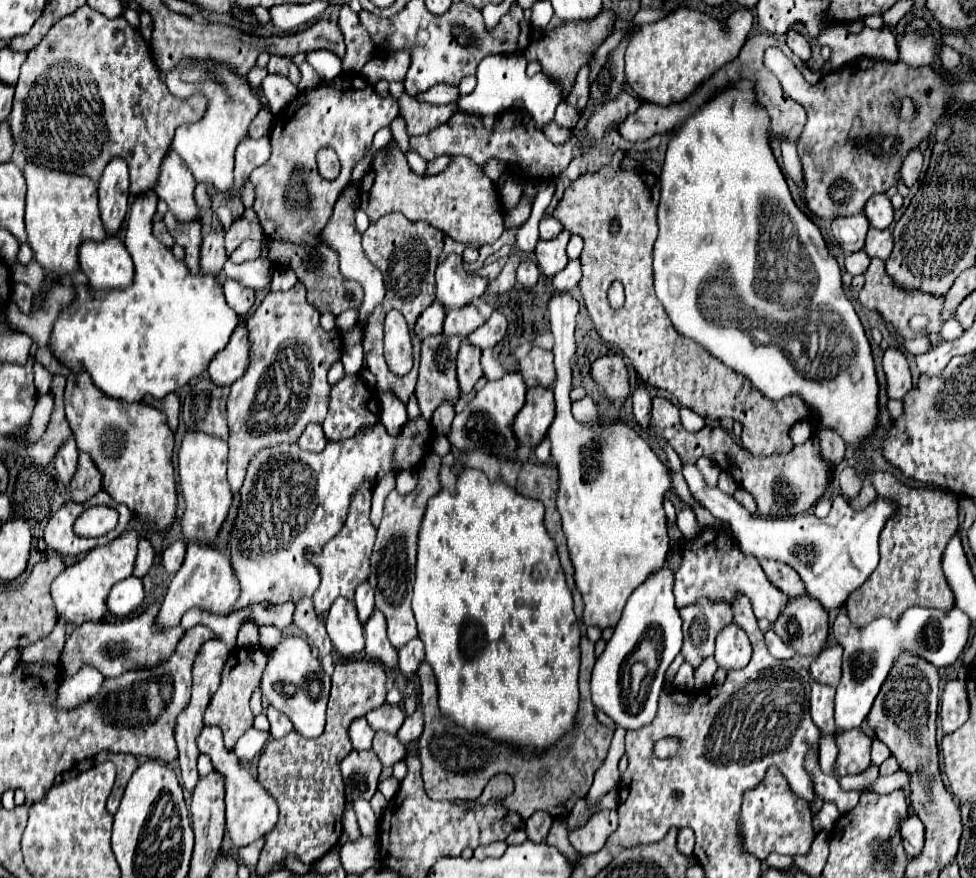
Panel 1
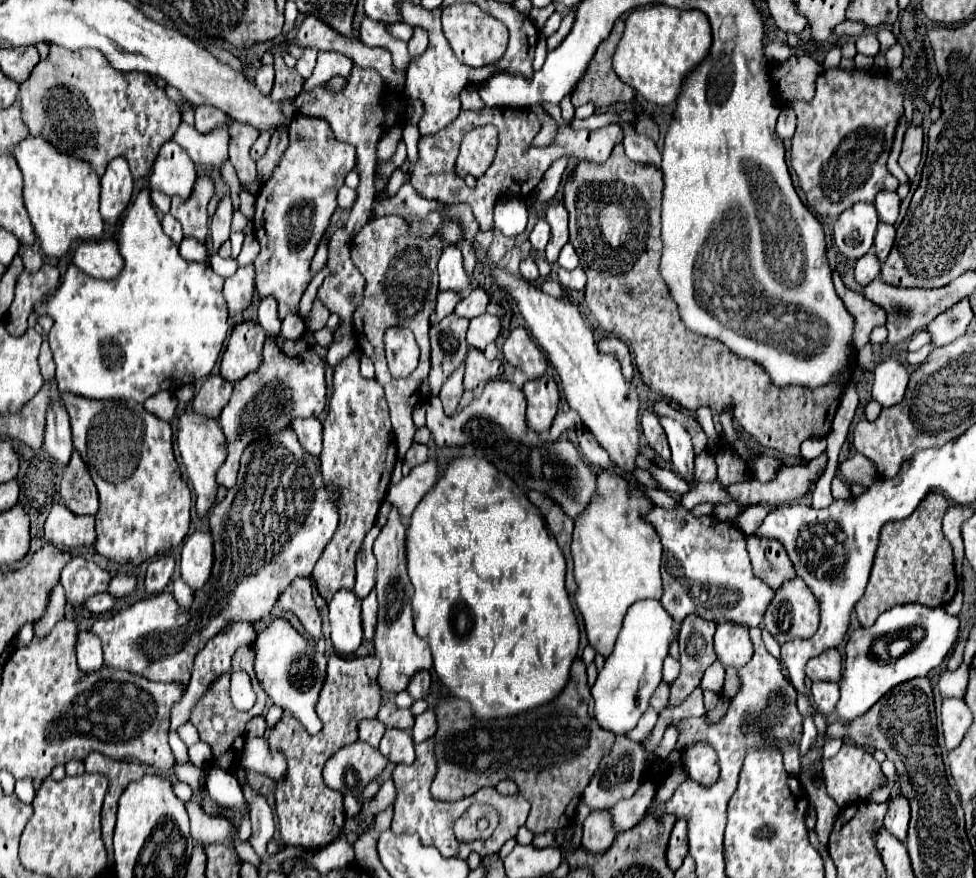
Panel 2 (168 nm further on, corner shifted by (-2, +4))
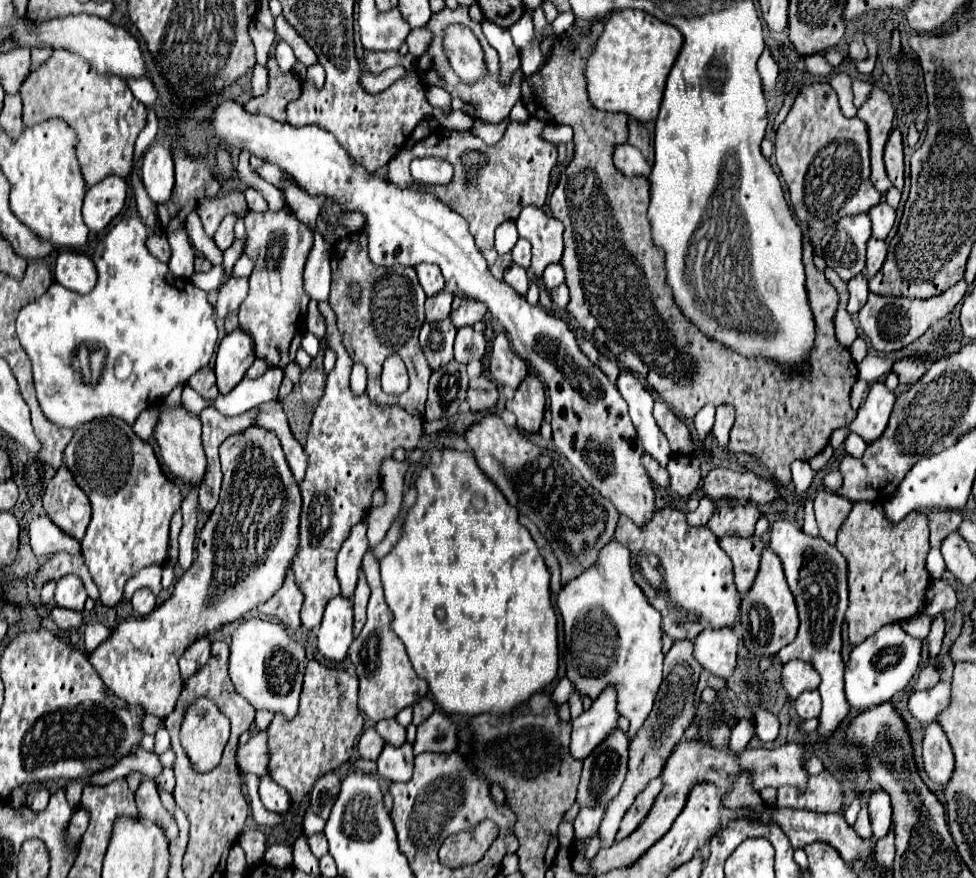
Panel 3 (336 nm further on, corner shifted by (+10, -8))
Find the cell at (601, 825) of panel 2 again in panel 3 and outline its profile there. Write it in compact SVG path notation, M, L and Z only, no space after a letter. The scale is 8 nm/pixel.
M592 807L592 809L580 809L578 817L574 819L574 831L578 841L586 841L596 835L600 829L604 817L604 807Z

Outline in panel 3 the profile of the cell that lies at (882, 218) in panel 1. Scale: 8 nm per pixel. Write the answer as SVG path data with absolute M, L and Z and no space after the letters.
M878 203L868 211L868 217L872 221L872 237L886 239L886 235L890 233L890 229L894 225L896 211L886 203Z

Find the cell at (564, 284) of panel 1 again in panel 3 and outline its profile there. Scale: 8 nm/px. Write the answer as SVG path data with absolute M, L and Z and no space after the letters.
M562 283L558 285L556 289L550 291L550 297L552 297L552 303L558 305L558 307L566 307L568 305L568 287Z

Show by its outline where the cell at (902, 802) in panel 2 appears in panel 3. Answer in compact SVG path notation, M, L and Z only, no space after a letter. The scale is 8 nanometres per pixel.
M876 791L870 801L868 801L868 809L870 809L870 823L872 823L872 839L880 841L884 835L888 835L890 825L892 825L892 807L890 807L890 799L886 791Z

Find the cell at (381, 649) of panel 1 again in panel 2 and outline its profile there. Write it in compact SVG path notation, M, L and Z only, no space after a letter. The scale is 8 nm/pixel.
M372 589L372 593L362 601L364 639L366 639L368 643L372 643L372 639L374 639L374 629L376 629L376 611L378 611L378 603L376 603L376 589Z

